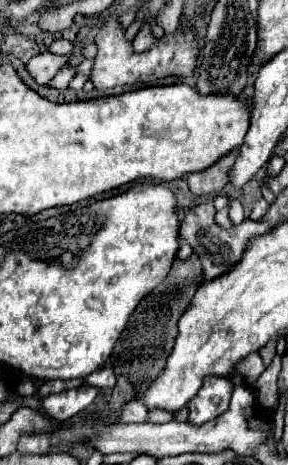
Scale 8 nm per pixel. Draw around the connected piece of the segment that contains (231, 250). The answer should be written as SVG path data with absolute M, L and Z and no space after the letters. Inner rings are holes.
M206 200L206 202L194 206L186 214L186 218L182 222L182 230L180 230L180 240L188 242L194 248L194 252L198 254L198 258L202 262L202 268L204 268L204 274L206 274L208 280L214 280L214 278L226 274L230 268L234 268L242 260L240 256L244 254L246 242L250 238L258 238L258 236L264 236L264 234L270 232L270 228L264 222L260 222L260 220L258 222L252 222L250 218L246 218L240 226L232 226L230 230L220 230L220 226L214 222L214 214L216 214L214 204L210 200Z

